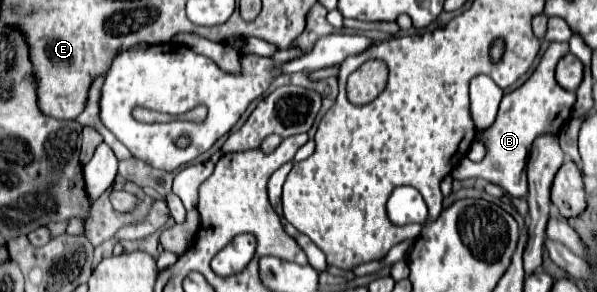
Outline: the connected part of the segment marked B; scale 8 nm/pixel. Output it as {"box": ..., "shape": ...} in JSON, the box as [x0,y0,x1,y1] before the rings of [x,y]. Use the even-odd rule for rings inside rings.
{"box":[452,43,576,197],"shape":[[[552,43],[548,47],[548,51],[544,53],[536,71],[530,75],[530,79],[522,87],[518,87],[502,97],[496,121],[486,131],[482,131],[478,137],[478,141],[482,141],[486,145],[486,157],[480,163],[462,159],[460,165],[452,171],[454,179],[482,177],[490,183],[504,187],[508,191],[508,195],[512,195],[512,197],[524,197],[527,194],[527,159],[534,139],[540,133],[544,133],[544,129],[552,129],[554,133],[560,131],[566,125],[566,121],[570,119],[574,101],[576,101],[576,95],[572,91],[558,87],[558,83],[554,79],[556,63],[566,53],[568,53],[568,43]]]}

